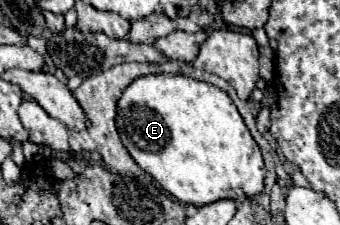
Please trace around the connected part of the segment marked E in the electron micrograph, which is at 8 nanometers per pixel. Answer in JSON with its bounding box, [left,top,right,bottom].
[116,74,262,206]

